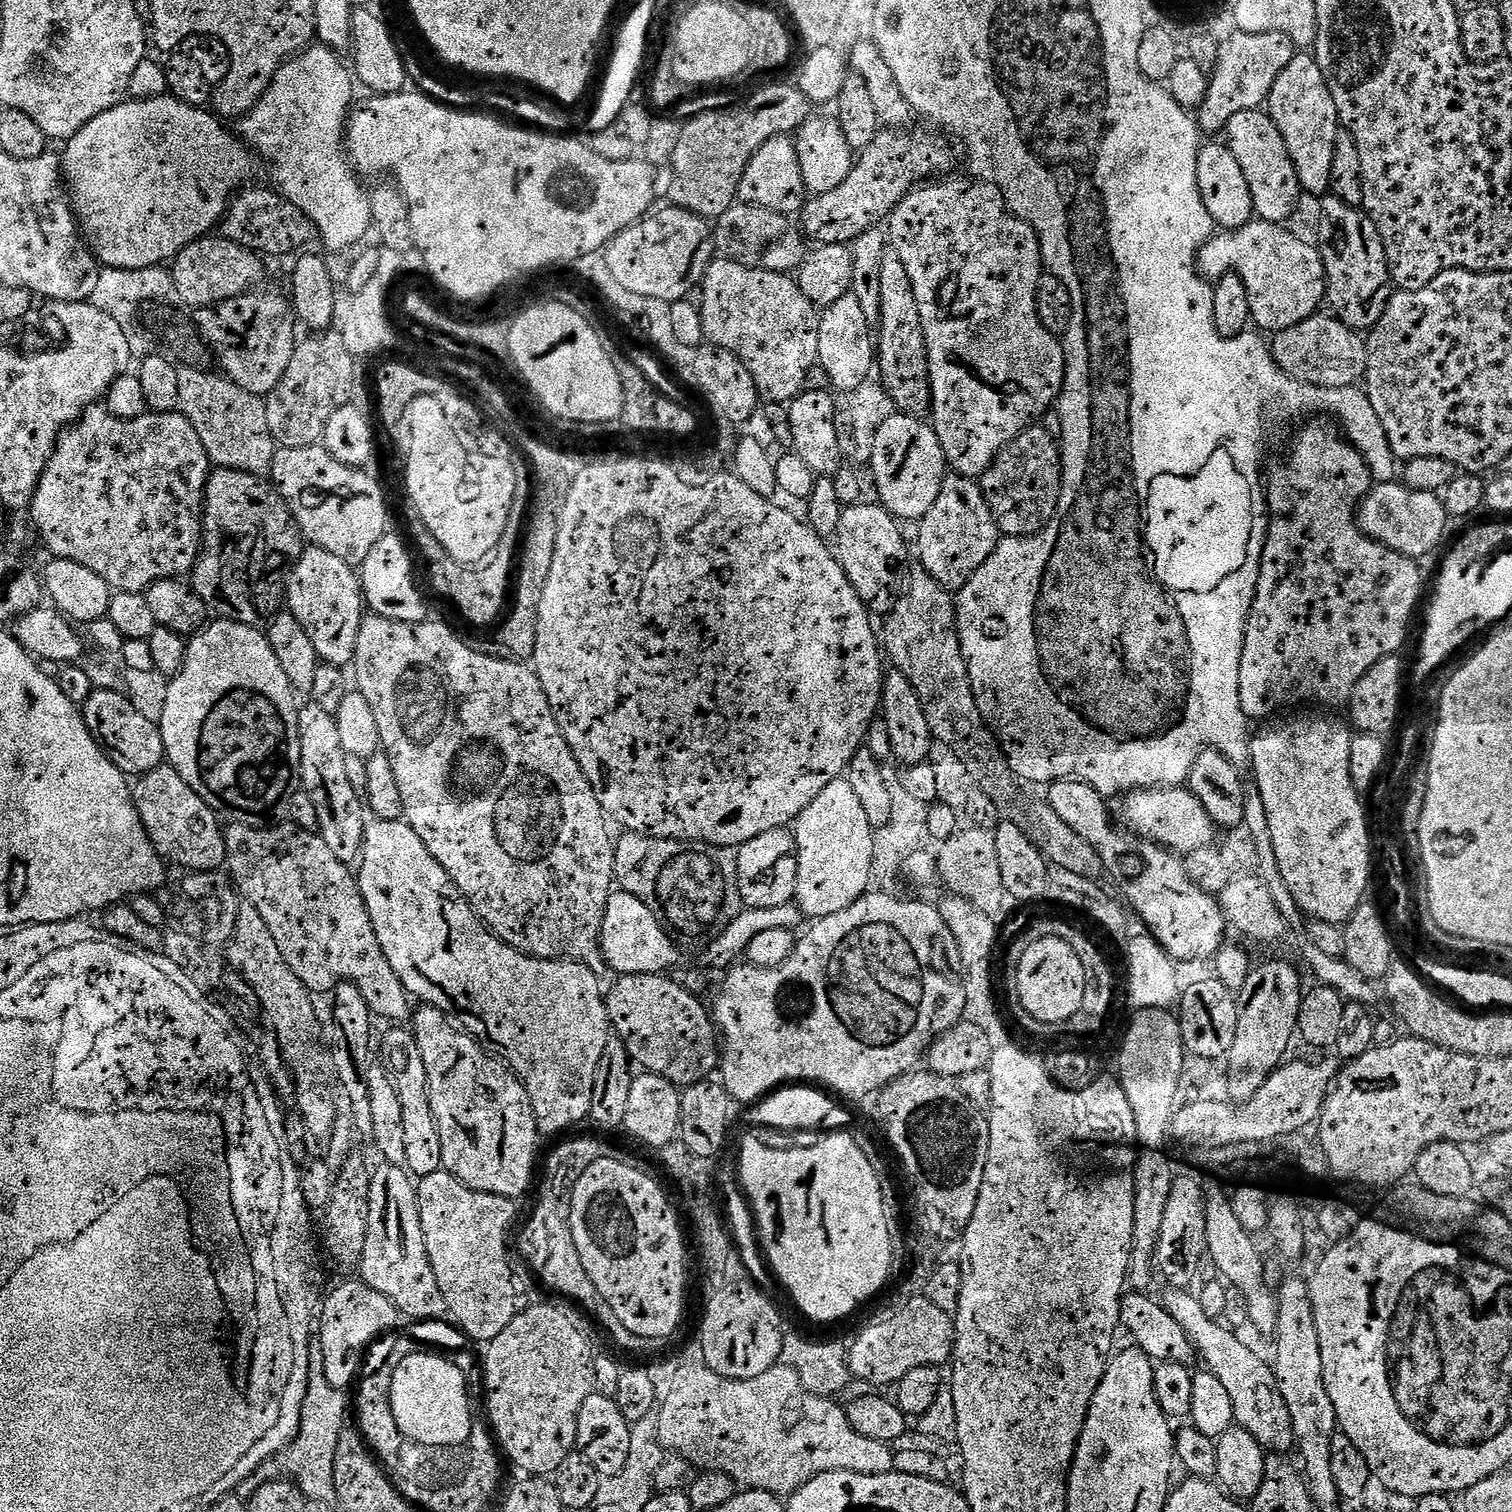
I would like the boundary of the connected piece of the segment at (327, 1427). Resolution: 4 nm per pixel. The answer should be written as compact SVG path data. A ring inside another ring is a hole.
M313 1339L310 1346L310 1378L308 1379L308 1390L302 1408L302 1418L300 1419L300 1429L298 1434L281 1450L274 1454L258 1470L254 1470L248 1475L242 1485L242 1492L245 1497L251 1498L258 1489L266 1483L278 1482L279 1480L292 1481L307 1496L321 1496L327 1498L336 1493L334 1480L334 1456L337 1453L339 1435L346 1427L346 1421L350 1416L350 1400L348 1400L341 1389L335 1388L326 1380L326 1362L322 1354L322 1342L320 1339Z

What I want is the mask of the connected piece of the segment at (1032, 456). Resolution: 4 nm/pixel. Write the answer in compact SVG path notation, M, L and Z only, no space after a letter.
M1033 426L1022 430L1022 434L1011 440L994 458L994 462L984 471L983 476L979 477L978 487L984 493L984 501L995 514L1002 530L1043 530L1055 517L1064 473L1060 465L1060 446L1053 433L1051 436L1046 429L1040 427Z

